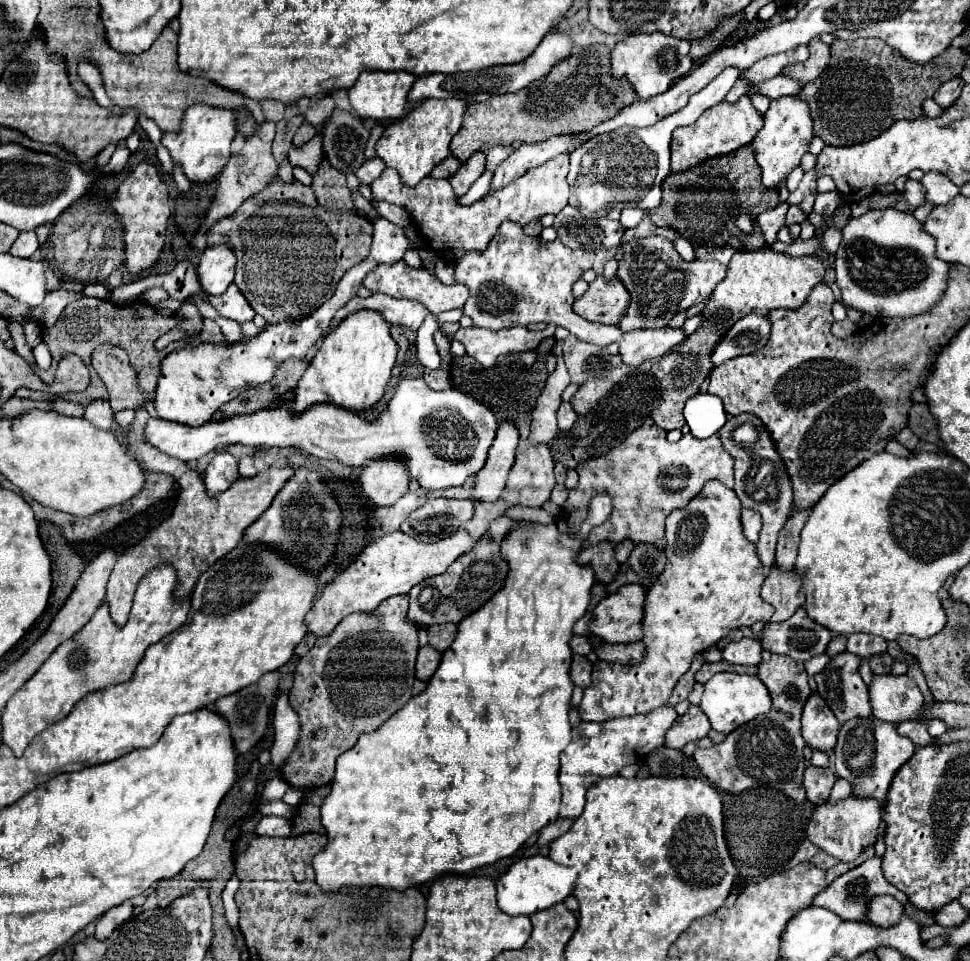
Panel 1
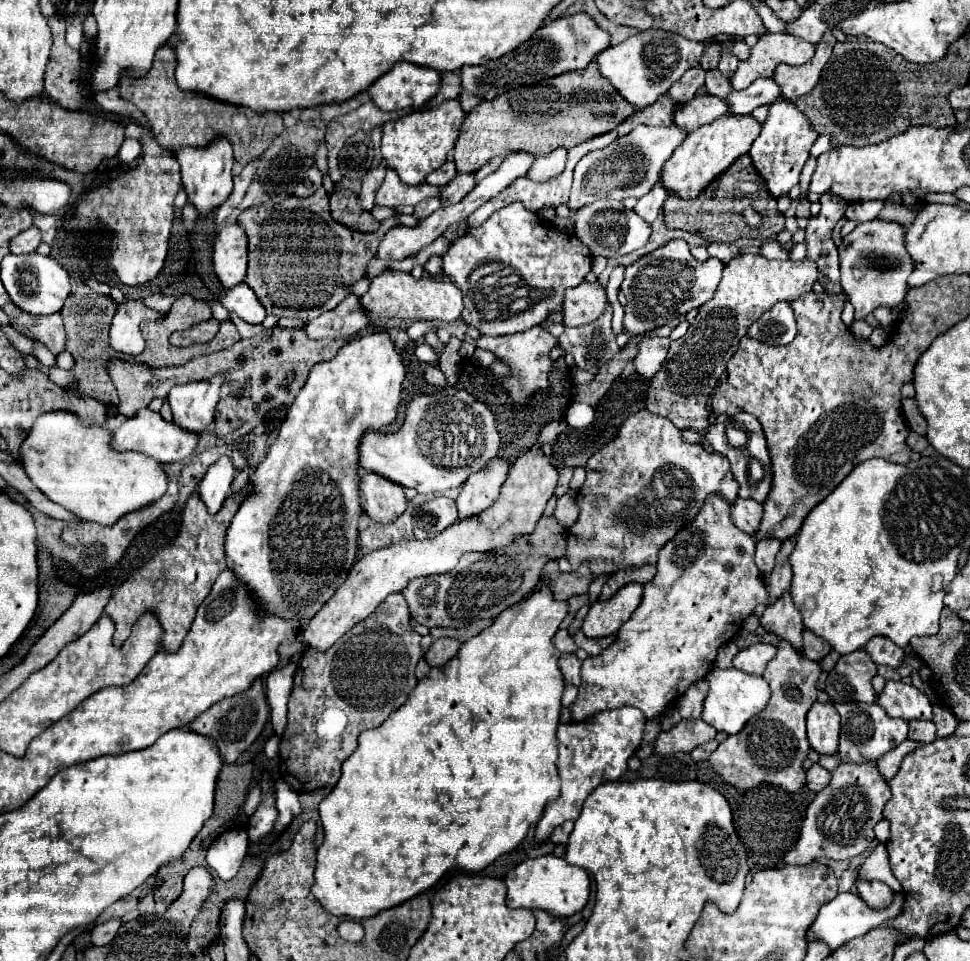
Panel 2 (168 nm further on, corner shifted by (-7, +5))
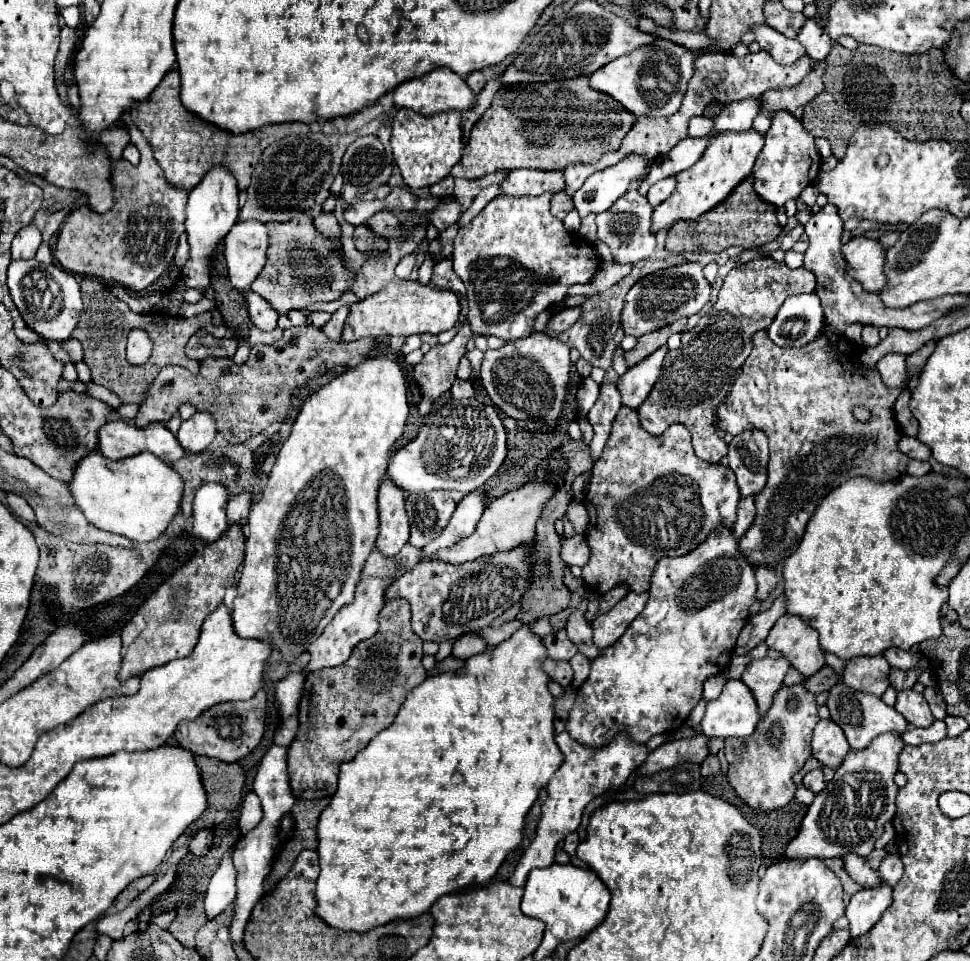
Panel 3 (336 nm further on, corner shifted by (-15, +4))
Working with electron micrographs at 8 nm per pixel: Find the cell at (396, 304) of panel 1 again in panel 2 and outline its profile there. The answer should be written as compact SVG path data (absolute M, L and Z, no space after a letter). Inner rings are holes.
M348 295L344 303L340 303L336 309L316 317L312 323L308 323L306 333L314 339L320 337L336 337L336 339L350 339L366 329L370 323L368 315L364 313L360 299L356 295Z

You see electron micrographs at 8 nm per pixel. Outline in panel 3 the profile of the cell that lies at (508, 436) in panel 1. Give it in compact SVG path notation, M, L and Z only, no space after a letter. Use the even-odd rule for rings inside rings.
M476 490L476 492L470 492L468 496L464 496L454 514L452 514L452 520L450 524L444 528L444 532L428 546L422 548L422 558L424 556L430 556L432 552L436 552L438 548L448 548L448 546L454 546L458 540L470 536L482 516L486 508L486 490Z

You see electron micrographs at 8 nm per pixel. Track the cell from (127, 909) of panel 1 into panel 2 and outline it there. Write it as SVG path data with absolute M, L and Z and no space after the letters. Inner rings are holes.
M110 919L106 923L96 925L92 929L92 945L108 945L118 929L120 929L120 919Z

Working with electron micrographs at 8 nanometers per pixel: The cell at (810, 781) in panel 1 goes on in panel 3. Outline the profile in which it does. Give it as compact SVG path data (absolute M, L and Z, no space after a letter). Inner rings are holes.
M812 770L812 772L808 772L808 774L804 776L802 784L808 786L814 794L822 792L822 790L826 788L826 782L824 782L824 774L822 774L822 770Z

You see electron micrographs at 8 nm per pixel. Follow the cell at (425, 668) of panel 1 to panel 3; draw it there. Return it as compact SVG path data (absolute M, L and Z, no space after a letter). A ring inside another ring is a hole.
M466 634L466 636L460 636L460 638L454 642L452 656L454 656L454 658L468 660L470 656L480 654L484 648L486 648L486 644L484 644L484 640L482 640L480 636L476 636L476 634Z

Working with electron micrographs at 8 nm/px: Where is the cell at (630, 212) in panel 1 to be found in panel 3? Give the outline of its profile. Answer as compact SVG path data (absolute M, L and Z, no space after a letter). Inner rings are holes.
M670 176L670 178L664 178L664 180L660 180L660 182L656 182L650 190L648 190L648 202L656 208L662 200L666 200L670 194L672 194L672 190L674 190L674 178Z

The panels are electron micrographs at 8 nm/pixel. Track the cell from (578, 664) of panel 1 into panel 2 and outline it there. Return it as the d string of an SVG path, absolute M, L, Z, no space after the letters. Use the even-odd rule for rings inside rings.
M568 653L568 655L562 655L558 663L560 663L560 671L562 671L562 675L564 675L566 683L572 683L572 685L576 685L576 687L578 687L578 685L582 683L582 677L580 677L582 661L580 661L576 655Z

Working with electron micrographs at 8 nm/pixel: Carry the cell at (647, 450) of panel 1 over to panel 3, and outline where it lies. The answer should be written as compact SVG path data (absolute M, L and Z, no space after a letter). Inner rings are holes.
M620 408L602 456L594 462L590 488L584 498L590 514L590 524L586 530L590 560L582 568L582 580L598 592L608 592L616 584L628 584L634 592L646 592L656 562L662 556L688 554L702 544L718 524L732 526L736 522L736 506L740 498L740 488L732 468L700 460L694 454L690 432L684 428L684 424L674 424L664 434L652 436L644 432L634 408Z

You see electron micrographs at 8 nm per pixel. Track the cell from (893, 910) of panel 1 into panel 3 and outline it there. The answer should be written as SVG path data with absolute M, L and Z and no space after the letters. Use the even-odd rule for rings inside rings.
M846 854L844 864L846 864L846 872L852 876L852 880L856 880L864 888L876 888L876 884L880 884L880 880L882 880L878 876L878 872L872 870L870 864L866 862L866 858L862 858L862 856Z

